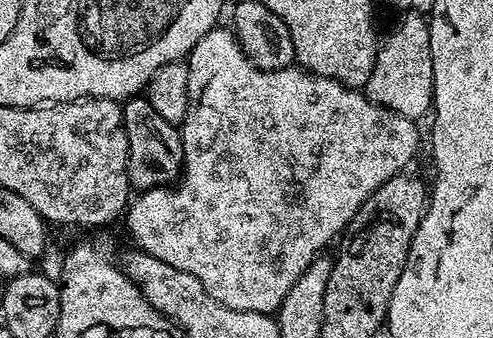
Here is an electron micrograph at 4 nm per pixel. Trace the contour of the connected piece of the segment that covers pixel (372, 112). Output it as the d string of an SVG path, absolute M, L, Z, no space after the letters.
M216 26L212 28L209 34L205 34L205 38L201 38L201 42L197 42L197 46L186 57L185 60L187 69L189 70L189 110L185 114L183 123L181 125L181 135L183 138L183 171L181 179L177 186L164 186L161 188L151 188L147 192L140 192L128 203L125 209L125 221L127 220L127 232L131 235L130 242L136 249L147 252L155 258L159 258L162 262L169 263L170 266L176 267L177 270L183 270L187 274L193 275L198 282L205 288L209 295L229 307L230 310L263 312L268 314L278 313L281 302L285 298L285 294L289 294L289 290L293 290L293 282L297 282L297 278L301 278L301 274L305 274L305 270L313 263L316 256L324 251L323 248L331 239L334 241L336 237L342 233L343 229L353 218L353 214L357 214L357 210L361 210L361 206L369 198L369 194L373 194L373 190L377 190L389 178L393 178L398 172L404 171L408 167L407 163L415 156L415 151L419 148L419 127L416 121L405 118L401 114L397 114L388 108L382 108L380 104L374 104L369 97L362 91L346 88L346 86L339 80L330 80L324 76L314 76L312 72L305 72L298 66L290 66L283 69L261 69L250 59L246 53L240 48L239 40L234 31L230 27L222 28Z

